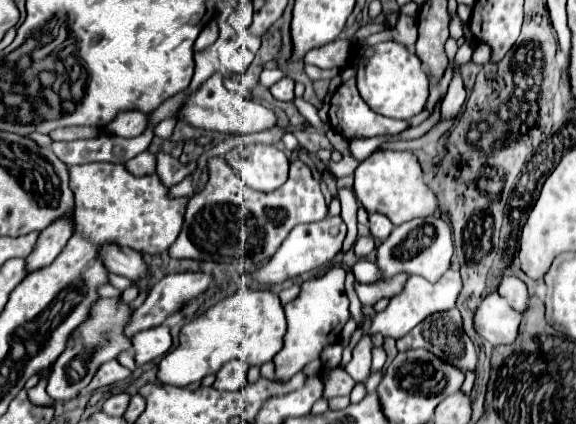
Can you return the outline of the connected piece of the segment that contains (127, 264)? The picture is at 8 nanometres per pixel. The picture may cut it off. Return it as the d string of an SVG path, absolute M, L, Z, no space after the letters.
M104 244L98 248L102 264L120 276L126 276L130 280L140 280L148 274L148 266L144 264L142 256L134 252L132 248L126 246L116 246L116 244Z

